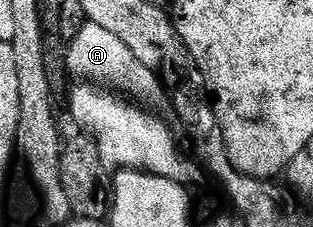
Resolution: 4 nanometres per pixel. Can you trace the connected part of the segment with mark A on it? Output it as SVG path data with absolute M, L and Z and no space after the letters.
M87 21L85 27L77 36L68 43L67 58L64 57L66 73L77 78L76 81L87 84L98 84L105 82L119 88L133 83L133 94L140 98L143 105L152 115L159 117L162 121L169 122L173 116L172 99L159 80L155 71L145 67L137 56L113 32Z

